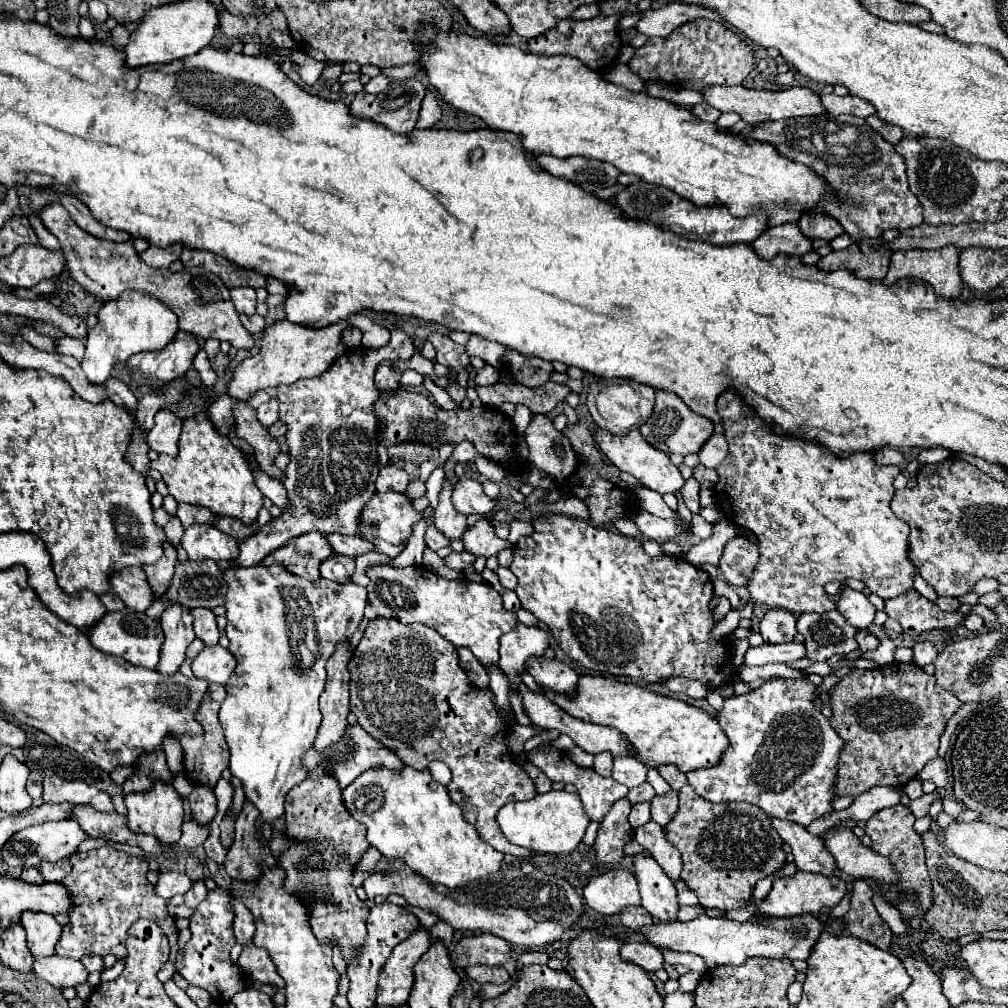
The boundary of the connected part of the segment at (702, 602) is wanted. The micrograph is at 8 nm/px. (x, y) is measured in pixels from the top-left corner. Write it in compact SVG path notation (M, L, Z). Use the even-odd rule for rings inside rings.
M566 515L536 519L534 533L520 539L512 551L514 561L510 571L518 577L514 591L522 609L546 623L558 647L582 667L600 675L632 677L646 683L688 677L702 681L708 689L734 681L736 667L728 641L710 637L714 617L708 609L708 601L714 595L714 585L706 571L684 559L668 555L650 557L640 539L626 537L606 527L592 527L586 521Z

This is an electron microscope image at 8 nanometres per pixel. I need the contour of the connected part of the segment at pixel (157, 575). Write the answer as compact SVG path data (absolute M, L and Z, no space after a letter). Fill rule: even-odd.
M164 543L164 557L152 565L142 565L146 573L146 581L152 587L154 599L160 599L170 585L170 579L174 575L174 565L176 565L176 549L170 543Z

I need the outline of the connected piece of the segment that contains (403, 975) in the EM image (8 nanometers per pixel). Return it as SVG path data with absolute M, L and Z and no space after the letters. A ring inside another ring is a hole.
M420 925L412 937L404 939L396 949L392 949L388 961L384 963L384 969L380 971L380 983L378 983L378 995L376 1005L388 1005L398 1007L404 1005L412 983L414 983L414 965L420 961L420 957L430 947L430 933Z

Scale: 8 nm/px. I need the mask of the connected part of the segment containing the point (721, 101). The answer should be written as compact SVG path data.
M708 87L704 89L706 103L716 107L718 111L734 111L742 117L742 121L756 125L760 121L774 121L774 119L790 119L790 117L802 117L802 115L822 115L826 113L820 95L810 91L808 87L792 87L784 91L756 91L746 87Z

